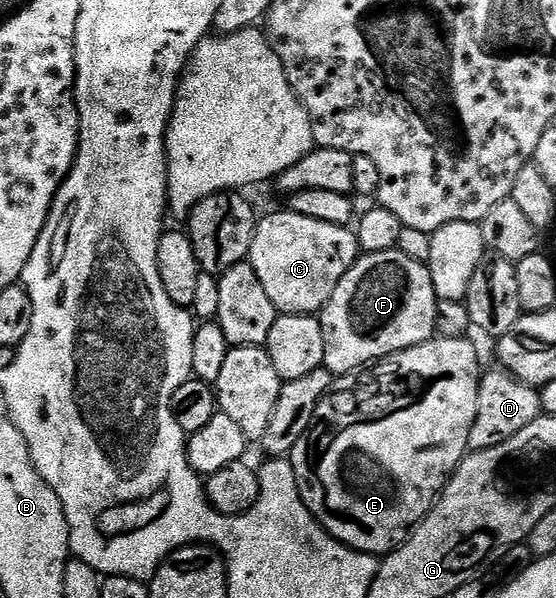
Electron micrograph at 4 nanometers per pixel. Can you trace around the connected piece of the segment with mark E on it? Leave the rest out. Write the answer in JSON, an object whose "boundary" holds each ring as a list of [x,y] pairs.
{"boundary":[[[464,336],[445,337],[427,341],[403,353],[394,353],[392,357],[385,357],[382,361],[372,364],[366,371],[360,372],[354,378],[355,385],[348,389],[332,392],[324,397],[319,404],[317,420],[311,426],[310,433],[293,447],[289,454],[289,460],[301,499],[305,507],[311,512],[312,518],[323,526],[323,530],[330,537],[346,545],[349,549],[355,549],[358,553],[369,553],[372,555],[386,555],[392,549],[408,540],[409,534],[415,526],[431,512],[437,498],[442,494],[450,476],[459,468],[464,457],[468,456],[469,431],[477,419],[477,399],[479,398],[479,382],[481,380],[481,368],[479,369],[479,353],[471,341],[465,341]]]}

